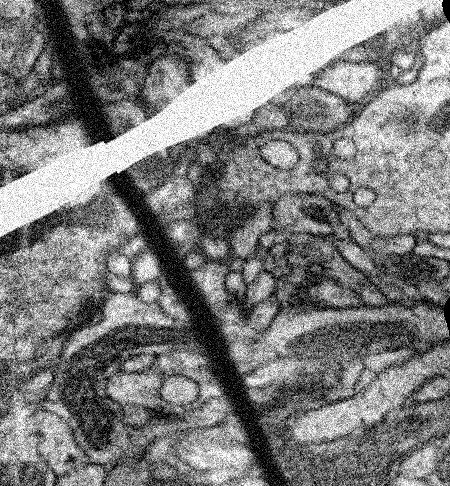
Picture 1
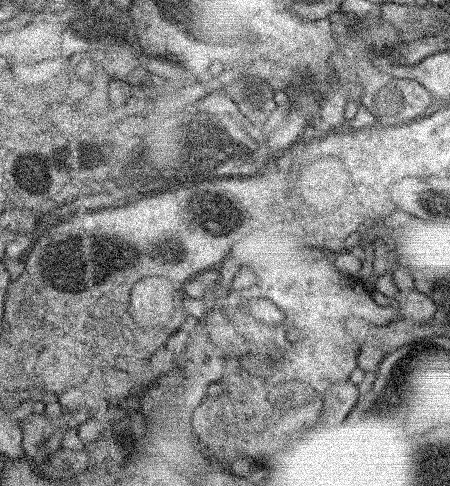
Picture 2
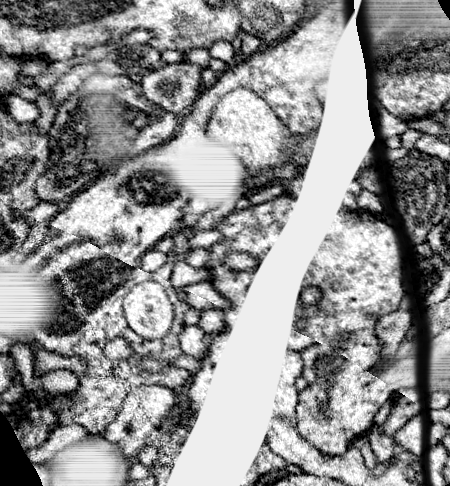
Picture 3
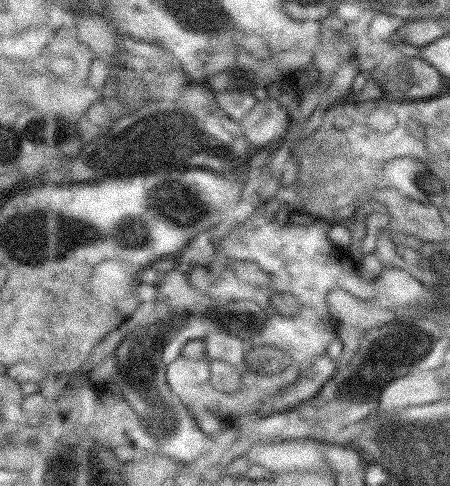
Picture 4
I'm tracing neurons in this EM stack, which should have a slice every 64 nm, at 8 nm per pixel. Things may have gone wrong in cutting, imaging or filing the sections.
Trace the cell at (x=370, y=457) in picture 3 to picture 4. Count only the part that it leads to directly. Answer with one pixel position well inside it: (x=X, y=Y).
(x=211, y=424)

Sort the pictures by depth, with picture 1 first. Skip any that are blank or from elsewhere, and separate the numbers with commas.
1, 4, 2, 3

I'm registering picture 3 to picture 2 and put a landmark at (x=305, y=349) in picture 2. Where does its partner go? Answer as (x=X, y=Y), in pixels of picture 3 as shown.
(x=339, y=295)

